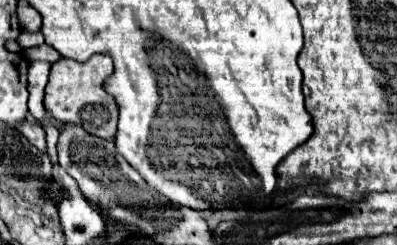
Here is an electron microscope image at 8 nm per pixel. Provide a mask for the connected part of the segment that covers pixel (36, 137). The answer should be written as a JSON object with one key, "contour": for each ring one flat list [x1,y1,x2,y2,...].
{"contour":[[22,120,22,124,16,124,16,128,20,130,20,134,24,138,28,138,28,142,32,146,38,146,40,150,46,150,46,140,44,140,44,130,38,122,28,122,28,120]]}

